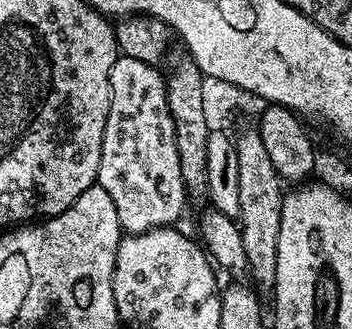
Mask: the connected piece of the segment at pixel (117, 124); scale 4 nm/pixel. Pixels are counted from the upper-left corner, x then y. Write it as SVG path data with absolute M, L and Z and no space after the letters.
M118 55L113 62L113 70L109 70L109 118L105 122L105 138L101 142L101 166L99 167L99 178L97 183L103 187L105 194L113 198L113 206L117 206L117 218L119 227L124 233L134 234L137 232L148 232L150 228L165 228L176 223L175 219L183 212L183 207L189 201L189 193L185 182L181 178L181 158L177 156L177 138L175 137L175 123L173 114L169 110L167 101L167 81L164 73L156 65L137 62L137 58L129 58L125 55Z

